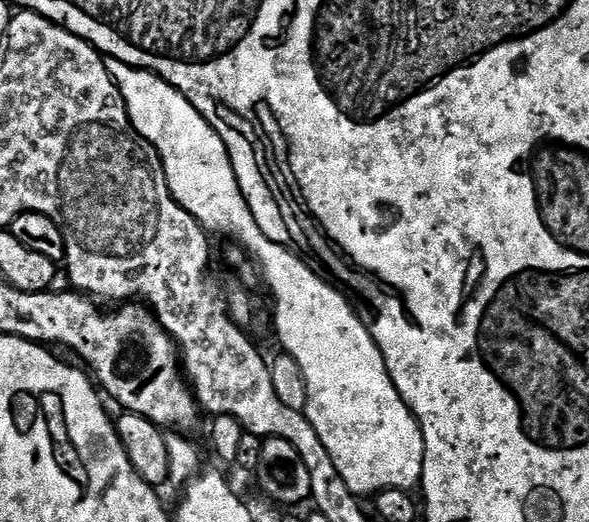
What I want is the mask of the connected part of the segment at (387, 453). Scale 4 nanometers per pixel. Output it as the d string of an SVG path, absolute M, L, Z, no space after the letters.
M116 66L111 69L112 77L115 78L120 86L120 93L128 107L128 117L130 122L138 130L138 134L142 134L142 138L146 138L155 146L160 155L160 161L164 163L164 173L166 174L166 182L168 189L172 191L172 197L175 198L183 208L188 211L201 226L209 233L221 232L224 236L240 236L239 243L254 257L255 263L258 265L259 271L262 273L262 280L268 283L268 288L272 291L272 296L276 299L276 336L280 339L280 344L285 353L294 358L294 362L298 362L298 366L302 370L302 378L306 378L306 394L308 395L308 407L306 415L308 420L314 426L314 430L318 434L318 438L322 438L322 446L326 446L326 450L330 454L330 458L334 458L334 466L338 466L338 474L342 474L342 482L346 482L346 486L350 486L354 490L361 490L368 484L368 480L388 480L384 482L404 482L400 480L419 481L420 476L424 473L424 435L420 429L420 424L416 421L416 416L408 409L406 403L398 394L398 390L394 386L394 382L390 378L390 374L386 370L386 362L382 358L382 354L378 350L378 346L374 342L374 338L368 332L368 325L360 318L360 313L354 307L353 301L339 287L333 286L307 259L301 258L291 247L283 248L280 244L275 244L266 233L260 229L260 224L256 221L256 216L252 213L252 208L248 205L248 200L244 197L244 192L240 189L240 180L236 177L236 168L232 165L232 156L228 153L228 148L224 145L225 137L221 135L214 125L199 112L195 106L184 97L174 86L156 75L155 72L149 72L147 68L129 68L127 66Z

